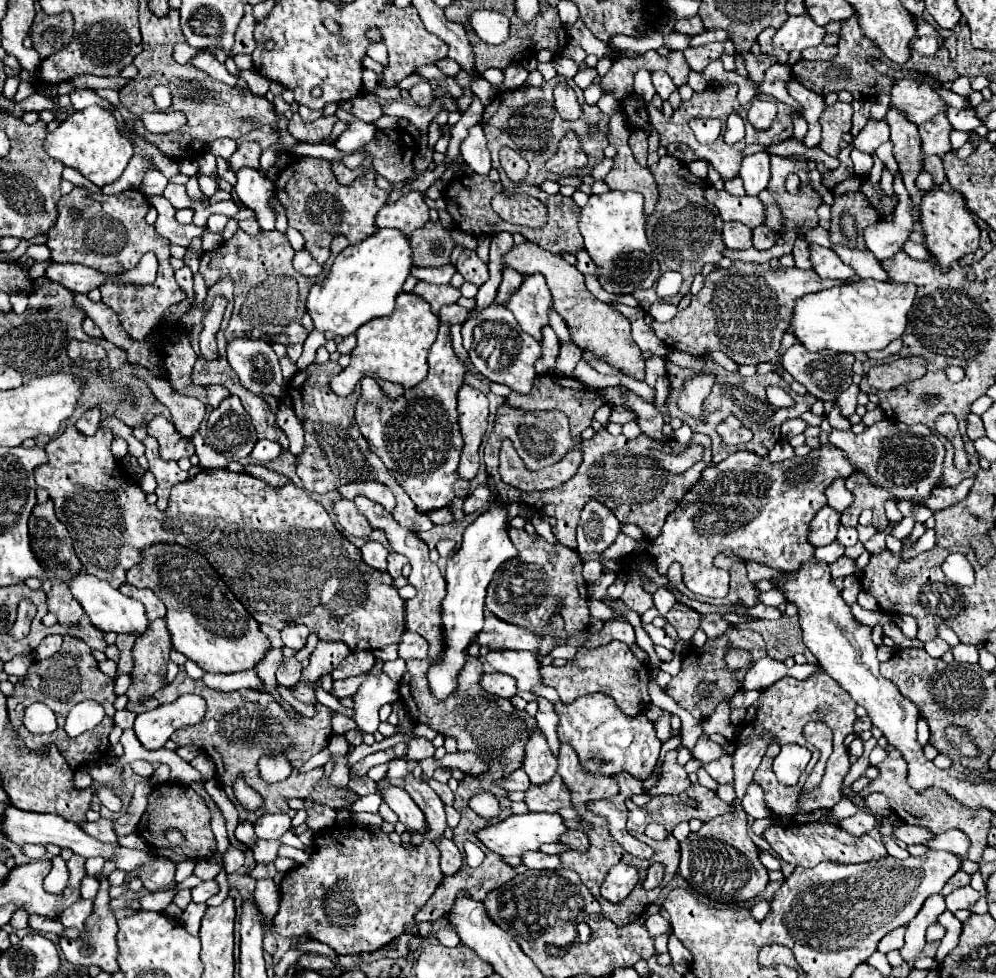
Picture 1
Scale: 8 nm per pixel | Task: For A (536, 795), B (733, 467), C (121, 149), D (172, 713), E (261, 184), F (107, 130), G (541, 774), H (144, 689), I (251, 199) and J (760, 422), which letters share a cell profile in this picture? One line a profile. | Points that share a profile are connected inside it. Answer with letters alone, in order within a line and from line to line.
A
B
C F
D
E I
G
H
J

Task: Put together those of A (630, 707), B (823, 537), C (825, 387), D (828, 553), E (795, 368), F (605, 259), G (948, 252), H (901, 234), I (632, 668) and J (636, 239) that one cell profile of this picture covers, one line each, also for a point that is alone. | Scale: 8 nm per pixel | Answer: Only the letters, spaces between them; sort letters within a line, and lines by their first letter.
A I
B
C E
D
F J
G
H

